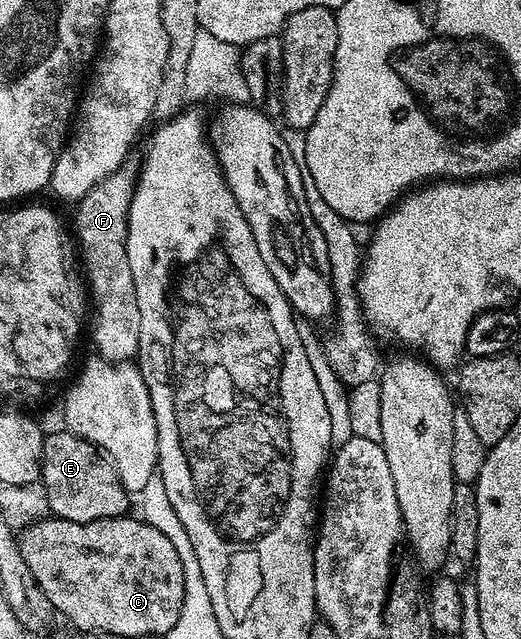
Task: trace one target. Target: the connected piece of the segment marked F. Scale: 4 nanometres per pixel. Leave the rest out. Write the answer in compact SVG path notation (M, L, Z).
M122 167L118 171L114 171L106 179L102 179L102 183L98 183L93 189L86 194L83 199L75 206L76 209L76 237L80 240L80 257L84 260L84 273L88 276L88 289L92 292L92 309L96 312L96 322L92 325L92 341L96 344L95 352L103 357L106 361L114 361L117 363L128 363L133 360L141 352L140 344L140 316L138 315L138 295L134 295L134 279L130 275L130 263L126 259L126 231L128 230L128 212L130 211L130 203L132 202L132 191L136 188L136 178L138 176L135 168Z

